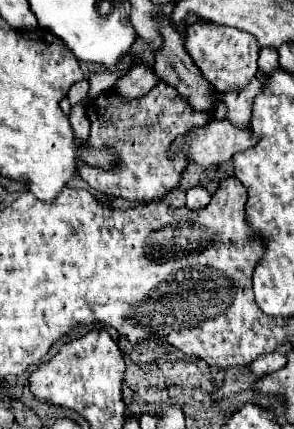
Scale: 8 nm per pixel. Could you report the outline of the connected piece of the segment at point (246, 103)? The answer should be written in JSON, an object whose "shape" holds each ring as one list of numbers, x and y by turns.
{"shape":[[253,79,251,85,247,85,245,89,239,91,227,91,223,93,221,101,227,105,227,113,225,119,239,127,239,129,247,129,251,125,251,115,253,115,253,99,255,95,261,91,261,79]]}

